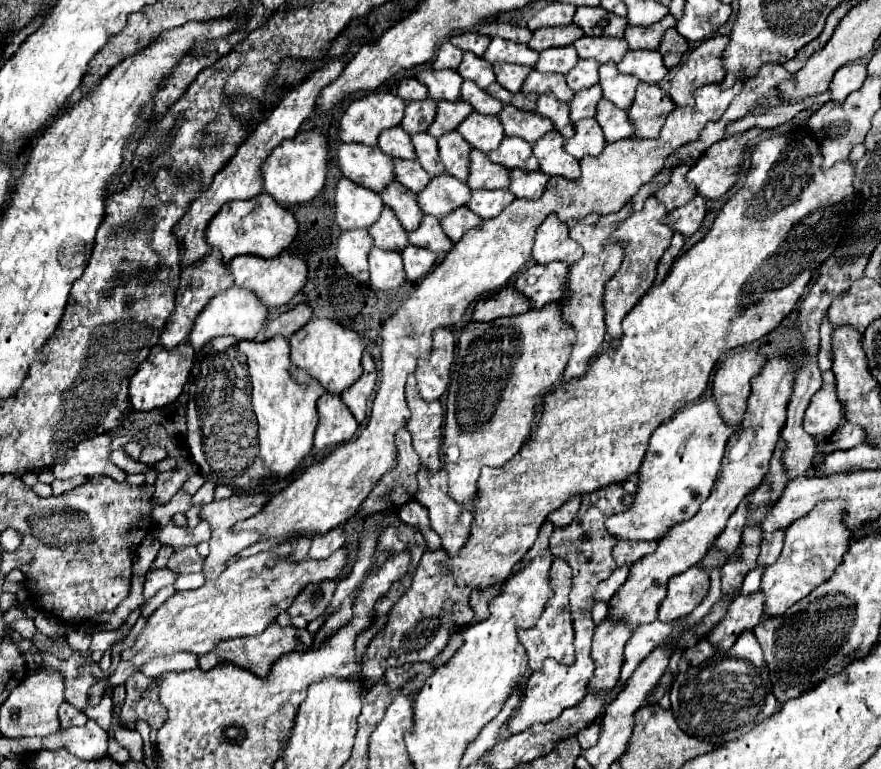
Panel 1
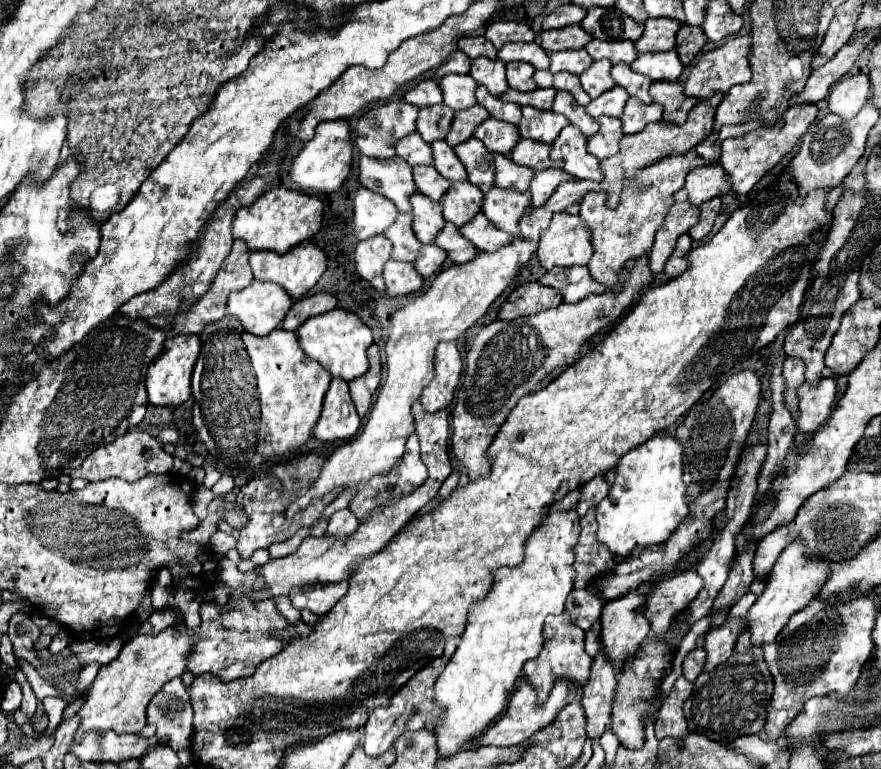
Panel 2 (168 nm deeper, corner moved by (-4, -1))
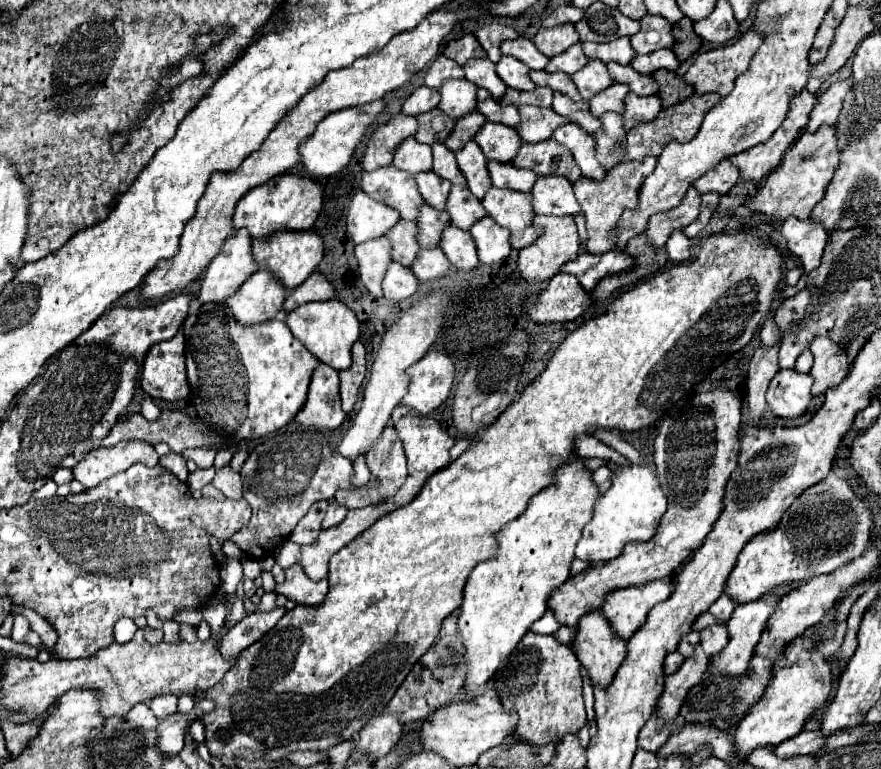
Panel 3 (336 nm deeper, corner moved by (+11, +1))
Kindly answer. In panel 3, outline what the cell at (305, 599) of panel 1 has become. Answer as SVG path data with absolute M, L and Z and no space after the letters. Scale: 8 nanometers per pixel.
M296 563L286 571L286 581L276 587L276 593L286 595L300 605L320 605L328 593L328 579L312 581L300 563Z

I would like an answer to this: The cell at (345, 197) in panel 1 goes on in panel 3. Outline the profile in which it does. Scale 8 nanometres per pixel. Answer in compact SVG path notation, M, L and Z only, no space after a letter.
M358 191L352 197L346 231L354 243L364 243L386 235L398 221L400 213L396 209L370 199L364 191Z

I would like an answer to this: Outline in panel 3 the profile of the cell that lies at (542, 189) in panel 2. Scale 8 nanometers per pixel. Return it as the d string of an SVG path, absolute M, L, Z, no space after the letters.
M538 177L534 189L534 211L542 215L580 215L572 183L564 177Z

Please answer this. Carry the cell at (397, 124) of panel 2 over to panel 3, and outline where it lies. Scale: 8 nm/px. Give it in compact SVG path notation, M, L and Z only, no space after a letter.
M396 115L392 121L388 121L386 125L380 125L368 143L368 149L364 153L362 165L366 171L376 171L380 167L392 165L392 155L396 153L396 147L408 139L414 137L418 131L418 123L414 117L406 117L406 115Z

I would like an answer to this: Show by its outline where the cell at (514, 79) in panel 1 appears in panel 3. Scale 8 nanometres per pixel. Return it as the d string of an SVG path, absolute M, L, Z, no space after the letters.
M502 57L502 61L496 65L496 71L500 75L500 79L512 87L512 89L518 89L518 91L532 91L536 85L530 81L528 73L528 65L524 65L522 61L514 59L514 57Z

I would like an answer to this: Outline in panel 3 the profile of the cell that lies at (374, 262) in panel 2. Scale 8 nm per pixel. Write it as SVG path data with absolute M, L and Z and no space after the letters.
M386 237L372 239L354 247L360 265L360 277L374 297L382 297L382 279L388 263L392 261L392 245Z

